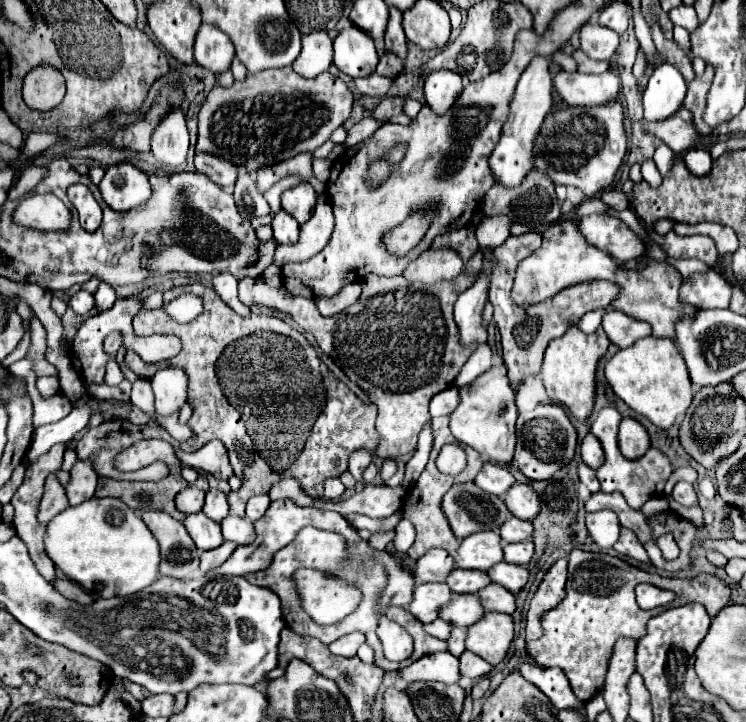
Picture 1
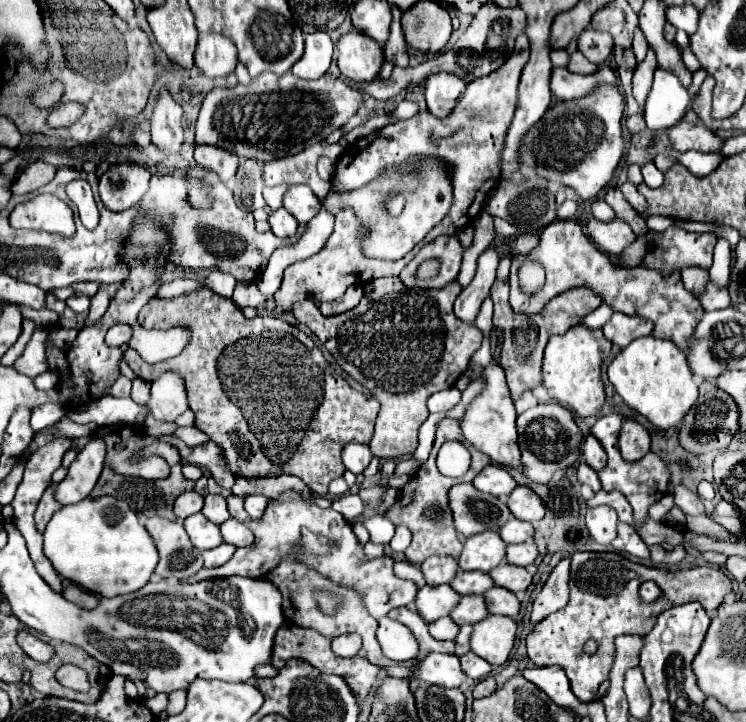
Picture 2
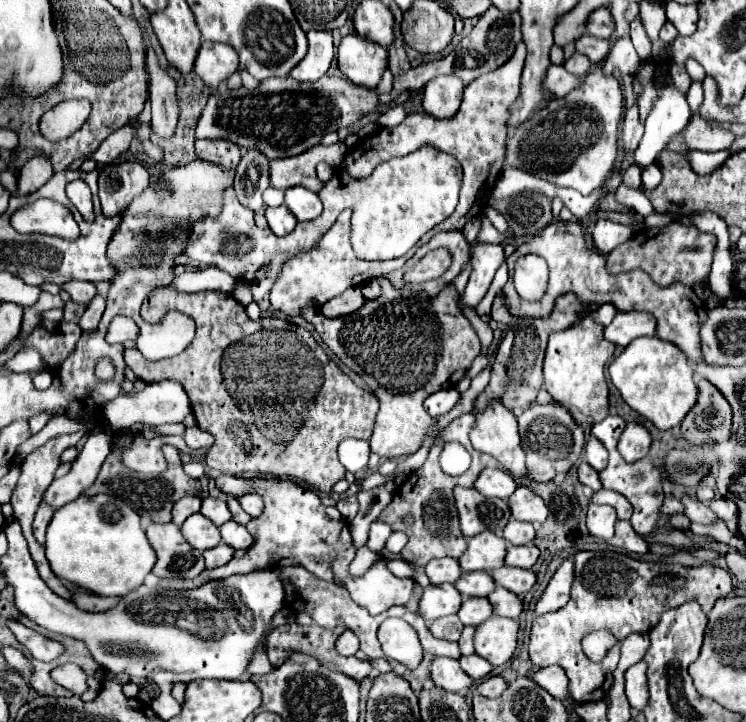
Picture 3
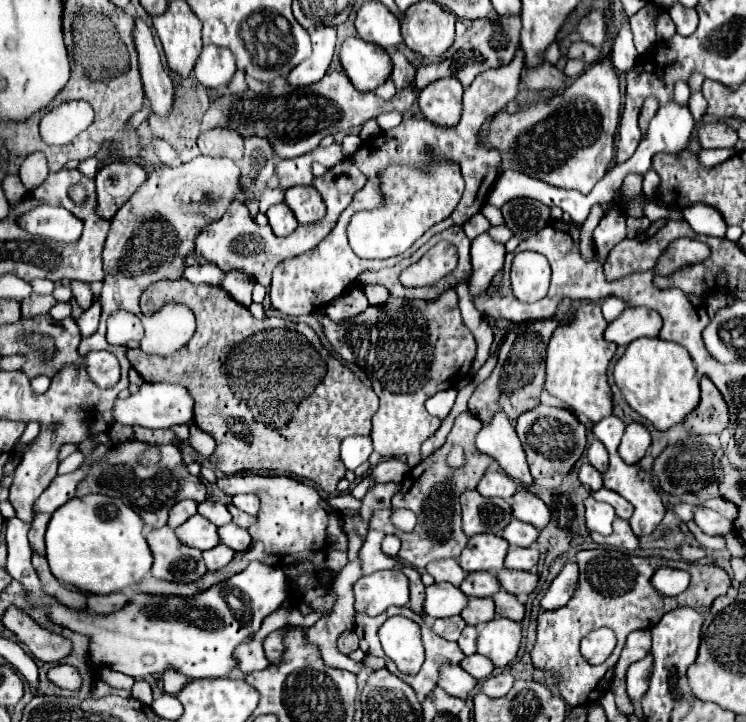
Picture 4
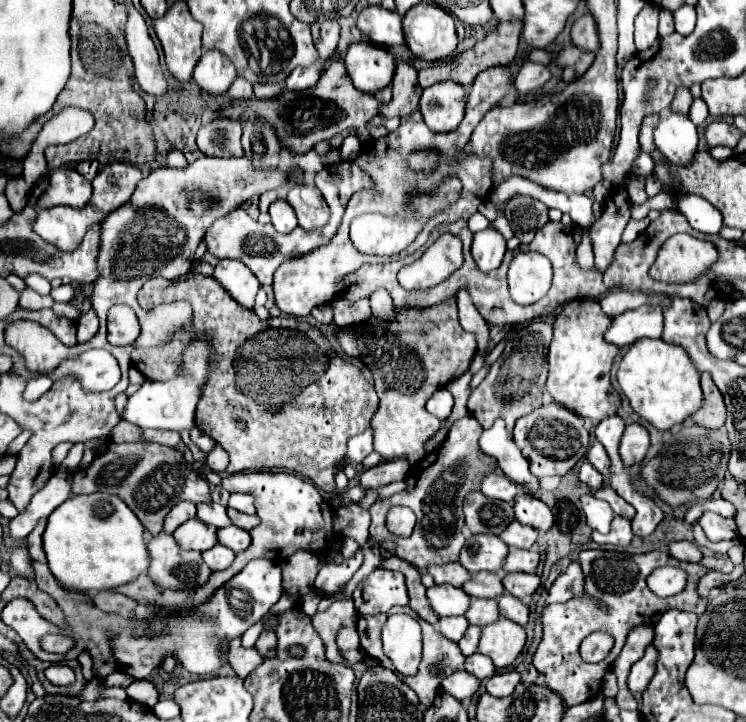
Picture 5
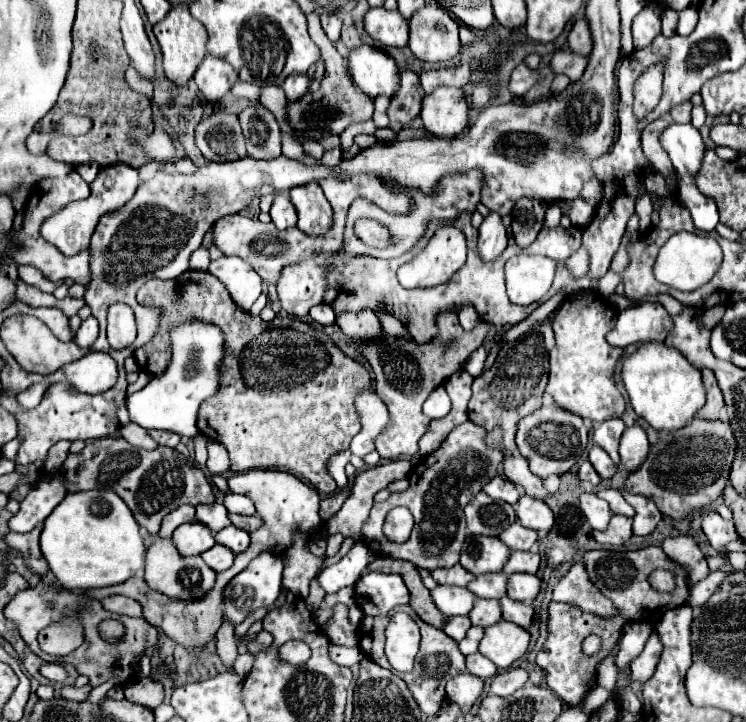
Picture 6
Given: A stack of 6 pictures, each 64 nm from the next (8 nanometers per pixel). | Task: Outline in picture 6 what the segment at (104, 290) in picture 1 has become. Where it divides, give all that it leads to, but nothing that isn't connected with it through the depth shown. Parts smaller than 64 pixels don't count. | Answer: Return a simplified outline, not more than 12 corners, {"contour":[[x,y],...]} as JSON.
{"contour":[[94,316],[82,320],[74,342],[90,348],[98,336]]}

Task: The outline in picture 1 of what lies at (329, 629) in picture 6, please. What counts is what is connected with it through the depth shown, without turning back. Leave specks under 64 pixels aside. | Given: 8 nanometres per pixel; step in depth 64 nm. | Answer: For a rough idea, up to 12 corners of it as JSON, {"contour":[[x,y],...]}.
{"contour":[[352,632],[328,648],[336,656],[356,656],[364,642],[362,632]]}

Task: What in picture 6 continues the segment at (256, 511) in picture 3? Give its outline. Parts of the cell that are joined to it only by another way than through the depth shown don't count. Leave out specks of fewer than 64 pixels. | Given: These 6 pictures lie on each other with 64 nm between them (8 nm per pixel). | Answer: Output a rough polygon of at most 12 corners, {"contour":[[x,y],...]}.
{"contour":[[228,492],[224,506],[228,512],[256,514],[254,504],[244,494]]}

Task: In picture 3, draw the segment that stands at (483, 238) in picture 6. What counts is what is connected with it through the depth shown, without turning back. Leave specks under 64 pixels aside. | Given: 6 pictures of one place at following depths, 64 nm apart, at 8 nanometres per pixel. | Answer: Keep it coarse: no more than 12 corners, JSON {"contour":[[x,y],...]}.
{"contour":[[500,244],[472,250],[472,274],[460,310],[476,308],[504,262]]}

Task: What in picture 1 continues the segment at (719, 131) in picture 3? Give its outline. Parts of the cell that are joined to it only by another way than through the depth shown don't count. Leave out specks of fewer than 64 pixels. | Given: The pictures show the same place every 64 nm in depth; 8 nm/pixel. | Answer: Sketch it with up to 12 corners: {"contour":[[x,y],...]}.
{"contour":[[680,108],[660,122],[642,120],[644,132],[676,154],[696,146],[692,114]]}

